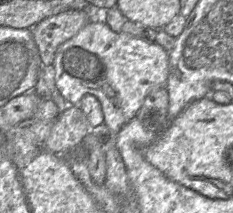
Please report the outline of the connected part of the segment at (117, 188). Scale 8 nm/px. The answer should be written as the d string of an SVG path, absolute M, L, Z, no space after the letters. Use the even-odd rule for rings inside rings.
M93 18L74 37L57 49L52 66L55 70L55 84L67 104L79 105L81 99L88 94L96 97L100 102L104 115L104 125L108 130L104 145L106 156L104 185L118 197L127 195L130 191L130 181L117 148L117 137L122 128L136 116L146 96L158 88L165 87L169 76L169 53L155 42L147 42L122 32L114 32L101 18Z

